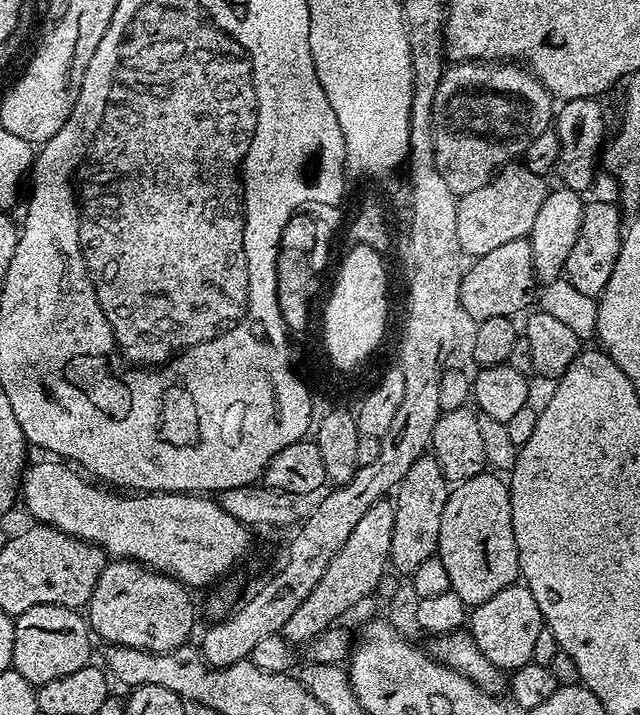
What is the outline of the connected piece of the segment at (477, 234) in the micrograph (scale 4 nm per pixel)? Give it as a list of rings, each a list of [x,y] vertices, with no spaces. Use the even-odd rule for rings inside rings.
[[[509,162],[492,175],[486,186],[470,190],[456,201],[458,214],[458,246],[465,257],[475,258],[490,254],[497,246],[531,237],[534,218],[542,210],[550,188],[544,185],[544,176],[534,174],[522,162]]]

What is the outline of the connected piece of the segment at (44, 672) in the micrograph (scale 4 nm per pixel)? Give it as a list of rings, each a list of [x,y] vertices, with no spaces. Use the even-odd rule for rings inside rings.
[[[36,604],[15,617],[15,621],[12,668],[34,686],[89,667],[93,637],[87,619],[79,611],[53,604]]]

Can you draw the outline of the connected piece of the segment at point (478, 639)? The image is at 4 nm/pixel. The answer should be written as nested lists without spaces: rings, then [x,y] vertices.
[[[520,582],[500,590],[494,594],[494,598],[475,605],[470,612],[470,631],[476,645],[501,670],[515,670],[532,663],[534,646],[538,643],[538,630],[545,626],[538,602],[534,602],[532,592]]]

